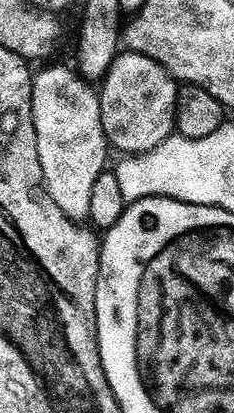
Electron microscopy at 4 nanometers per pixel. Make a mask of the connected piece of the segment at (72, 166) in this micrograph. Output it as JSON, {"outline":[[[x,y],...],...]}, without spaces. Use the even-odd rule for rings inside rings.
{"outline":[[[53,65],[38,71],[32,76],[31,85],[31,114],[34,119],[34,133],[37,135],[38,145],[38,159],[40,161],[45,187],[53,202],[65,212],[67,216],[74,221],[81,221],[87,217],[89,211],[90,194],[93,186],[93,182],[97,179],[98,175],[106,168],[107,163],[105,159],[107,157],[107,151],[109,152],[109,144],[105,138],[103,128],[101,127],[101,115],[100,115],[100,101],[99,96],[92,84],[89,84],[84,78],[78,77],[78,74],[71,68],[63,67],[61,65]]]}

